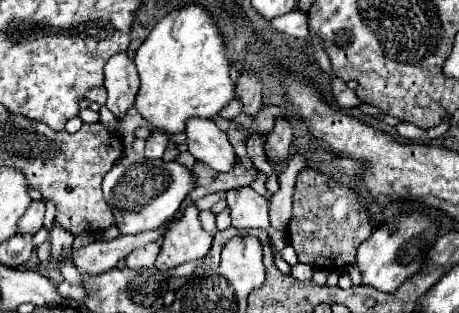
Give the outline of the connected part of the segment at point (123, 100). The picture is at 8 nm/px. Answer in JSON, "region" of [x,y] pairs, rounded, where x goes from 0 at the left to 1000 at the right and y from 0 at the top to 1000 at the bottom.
{"region":[[[257,169],[227,208],[227,278],[235,284],[231,342],[248,367],[270,367],[292,335],[305,259],[292,195],[275,169]]]}

